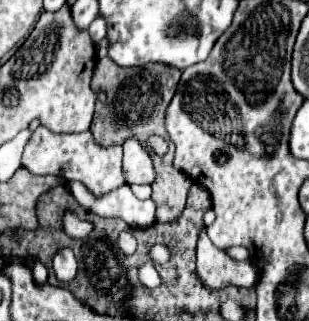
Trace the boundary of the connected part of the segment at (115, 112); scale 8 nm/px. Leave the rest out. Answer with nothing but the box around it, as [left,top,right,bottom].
[90,56,180,146]

